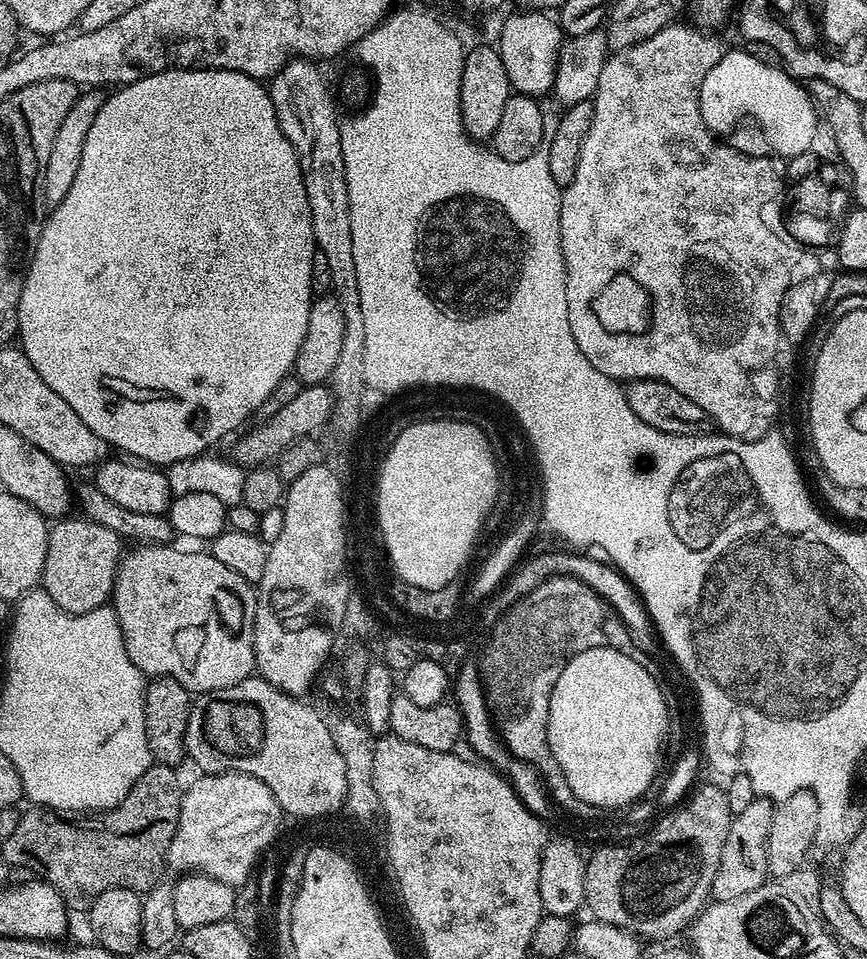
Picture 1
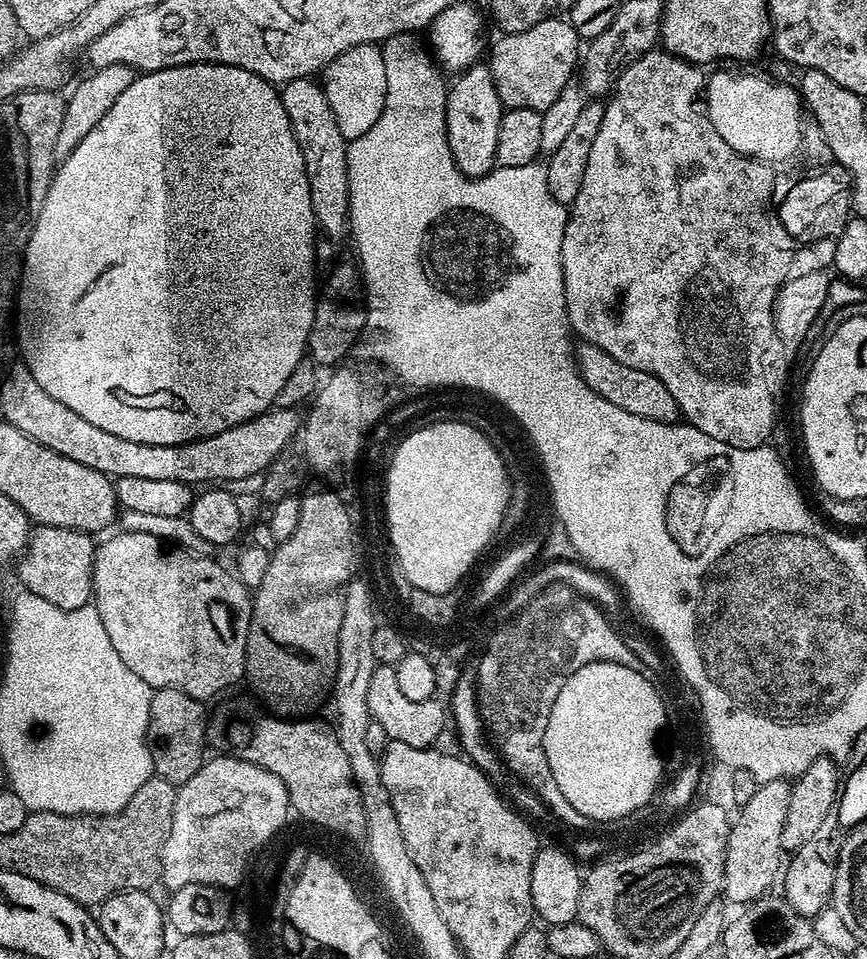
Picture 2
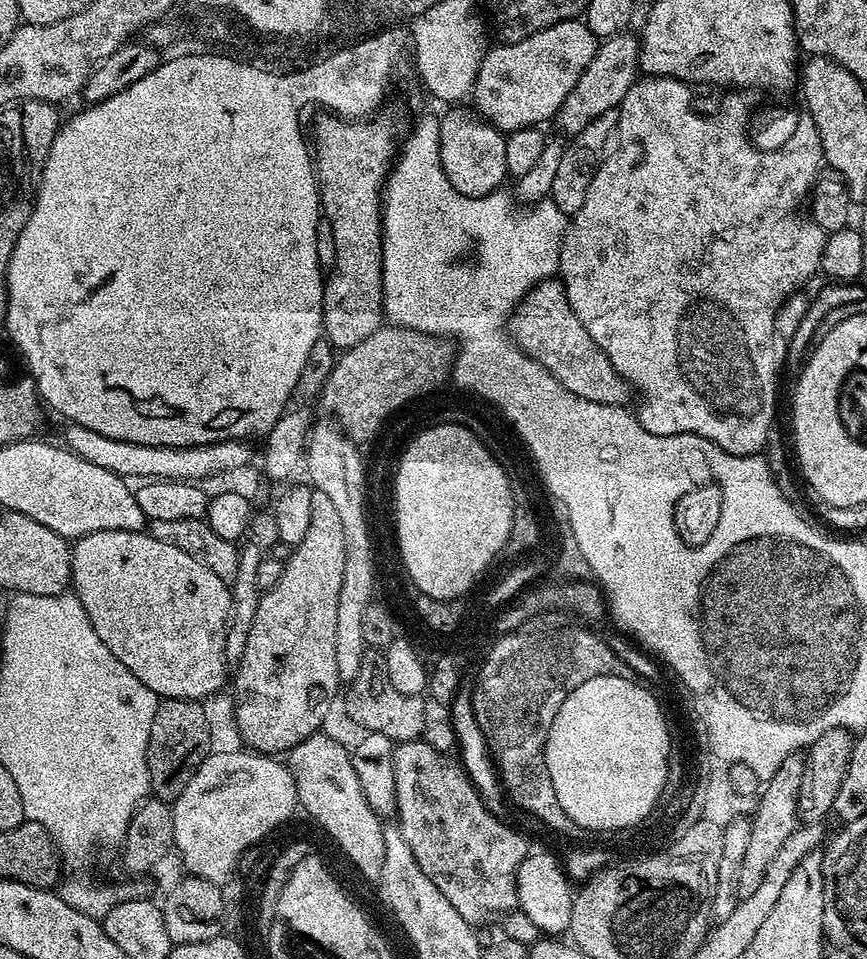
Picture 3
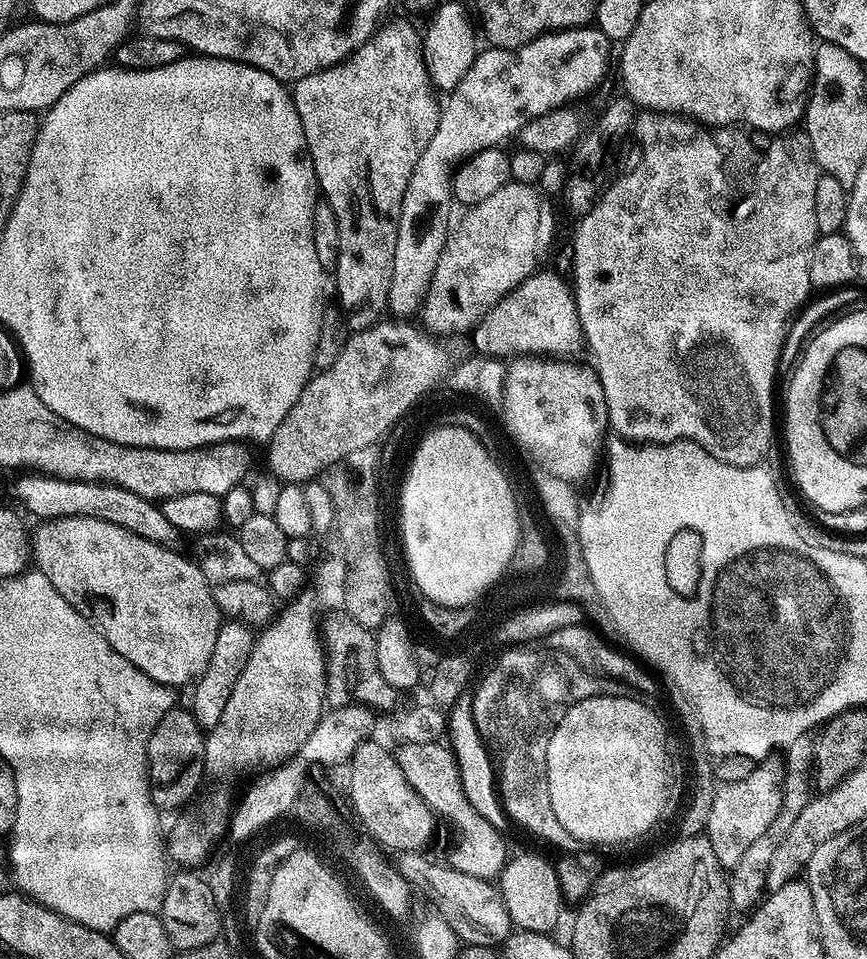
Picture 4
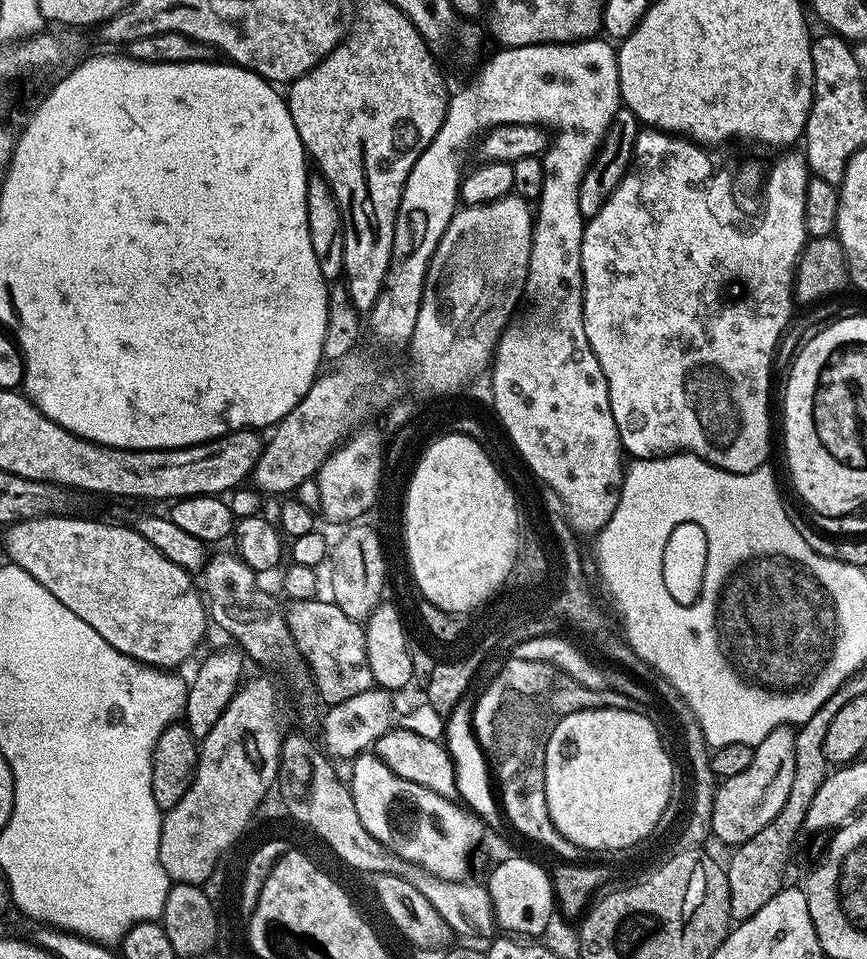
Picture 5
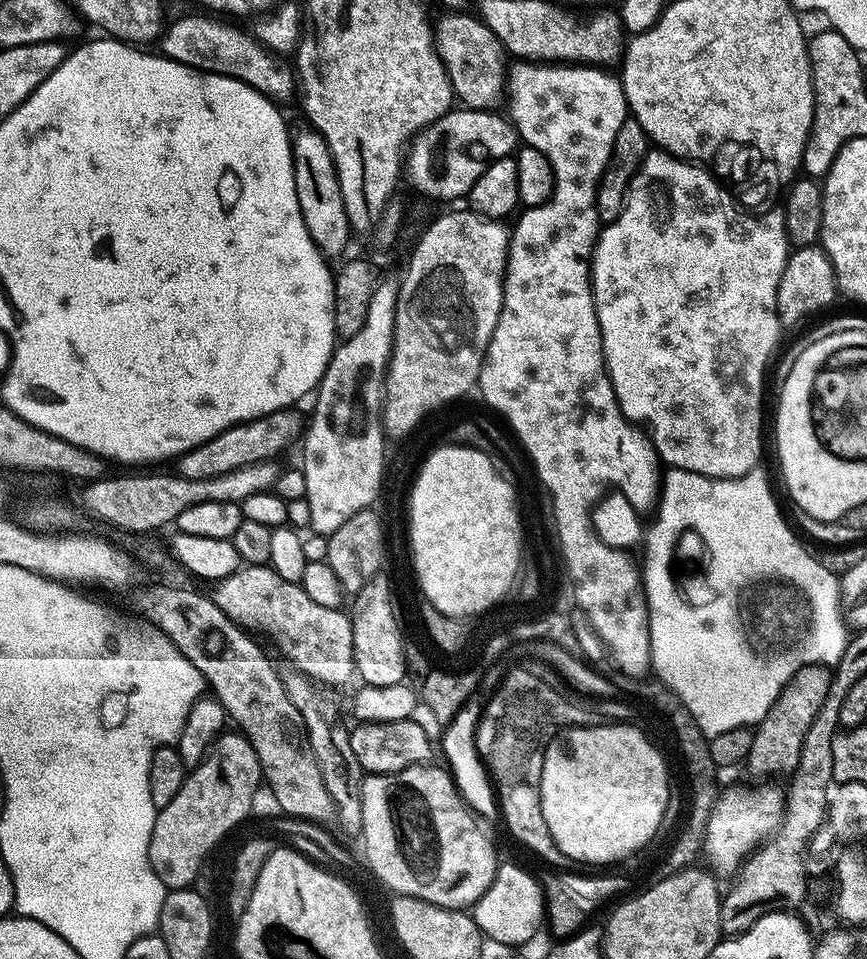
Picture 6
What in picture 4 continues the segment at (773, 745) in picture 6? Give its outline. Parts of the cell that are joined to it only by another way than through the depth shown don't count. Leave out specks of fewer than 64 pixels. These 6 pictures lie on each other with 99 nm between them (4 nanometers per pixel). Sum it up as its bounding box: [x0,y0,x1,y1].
[706,758,783,868]

